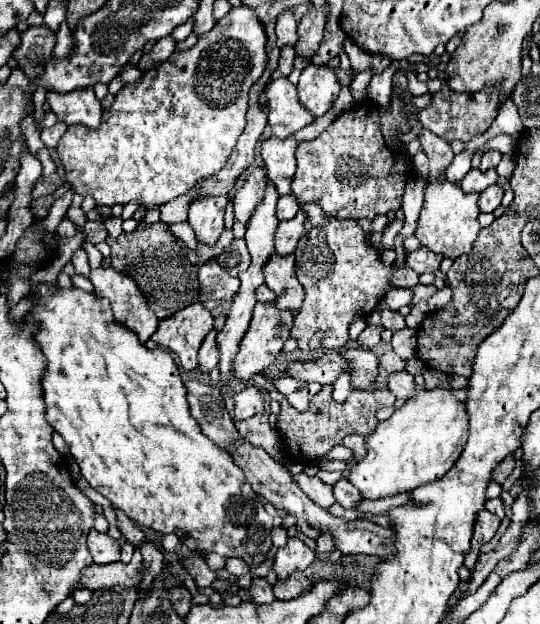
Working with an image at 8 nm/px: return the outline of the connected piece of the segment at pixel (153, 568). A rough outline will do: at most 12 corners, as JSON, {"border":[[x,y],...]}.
{"border":[[154,542],[140,546],[144,558],[144,580],[140,596],[164,568],[164,556]]}

